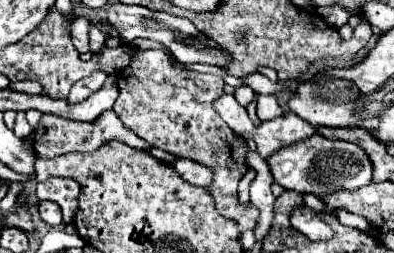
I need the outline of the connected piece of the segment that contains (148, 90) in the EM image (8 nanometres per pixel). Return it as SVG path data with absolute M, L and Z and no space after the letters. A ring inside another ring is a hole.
M163 49L133 51L131 63L117 73L119 97L113 111L137 137L147 141L151 147L167 151L175 157L187 157L213 171L213 181L205 189L215 199L217 211L239 225L239 233L253 229L259 217L259 209L239 205L237 185L247 173L247 145L213 109L213 103L225 93L223 77L213 73L193 73L177 69L169 63Z

